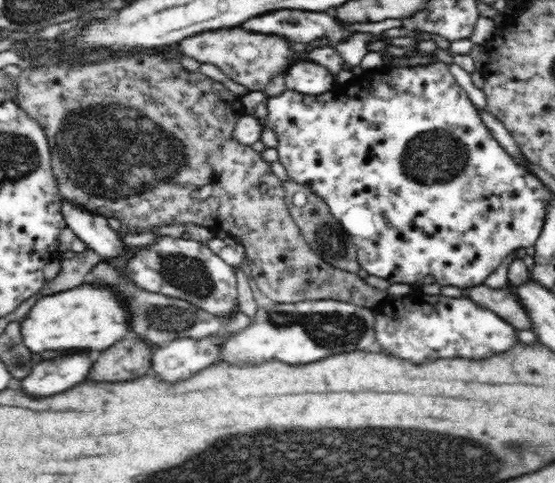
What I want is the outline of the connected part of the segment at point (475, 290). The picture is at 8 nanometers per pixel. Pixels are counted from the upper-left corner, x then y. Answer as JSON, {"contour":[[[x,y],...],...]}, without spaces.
{"contour":[[[484,284],[467,287],[464,290],[464,297],[471,298],[475,304],[492,310],[516,329],[532,329],[530,315],[526,313],[527,311],[523,308],[519,298],[507,287],[492,289]]]}

